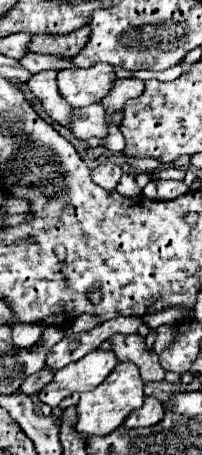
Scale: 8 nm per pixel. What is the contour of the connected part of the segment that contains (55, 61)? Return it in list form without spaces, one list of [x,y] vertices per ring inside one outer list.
[[[26,54],[18,60],[26,70],[42,72],[42,70],[64,70],[64,68],[74,68],[70,66],[68,58],[58,58],[58,56],[44,56],[44,54]]]

